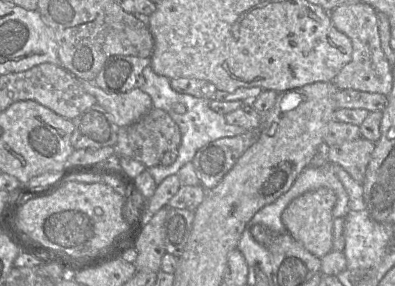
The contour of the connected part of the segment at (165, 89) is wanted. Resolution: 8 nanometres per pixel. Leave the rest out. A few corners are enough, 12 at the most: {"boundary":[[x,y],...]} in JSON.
{"boundary":[[144,68],[140,89],[181,132],[169,166],[146,168],[157,186],[204,145],[247,131],[228,124],[209,100],[175,91]]}

